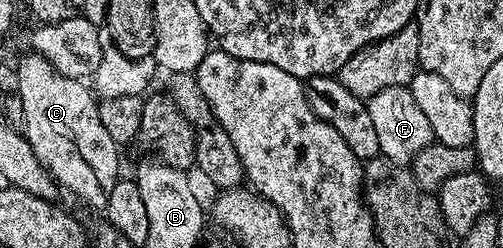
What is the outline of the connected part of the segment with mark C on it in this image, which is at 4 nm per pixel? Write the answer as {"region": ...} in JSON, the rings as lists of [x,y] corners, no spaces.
{"region":[[[27,52],[20,60],[17,85],[25,108],[22,133],[39,163],[62,189],[64,186],[91,206],[106,207],[107,193],[120,177],[121,150],[101,124],[99,102],[92,87],[86,81],[57,72],[49,60],[34,52]]]}

